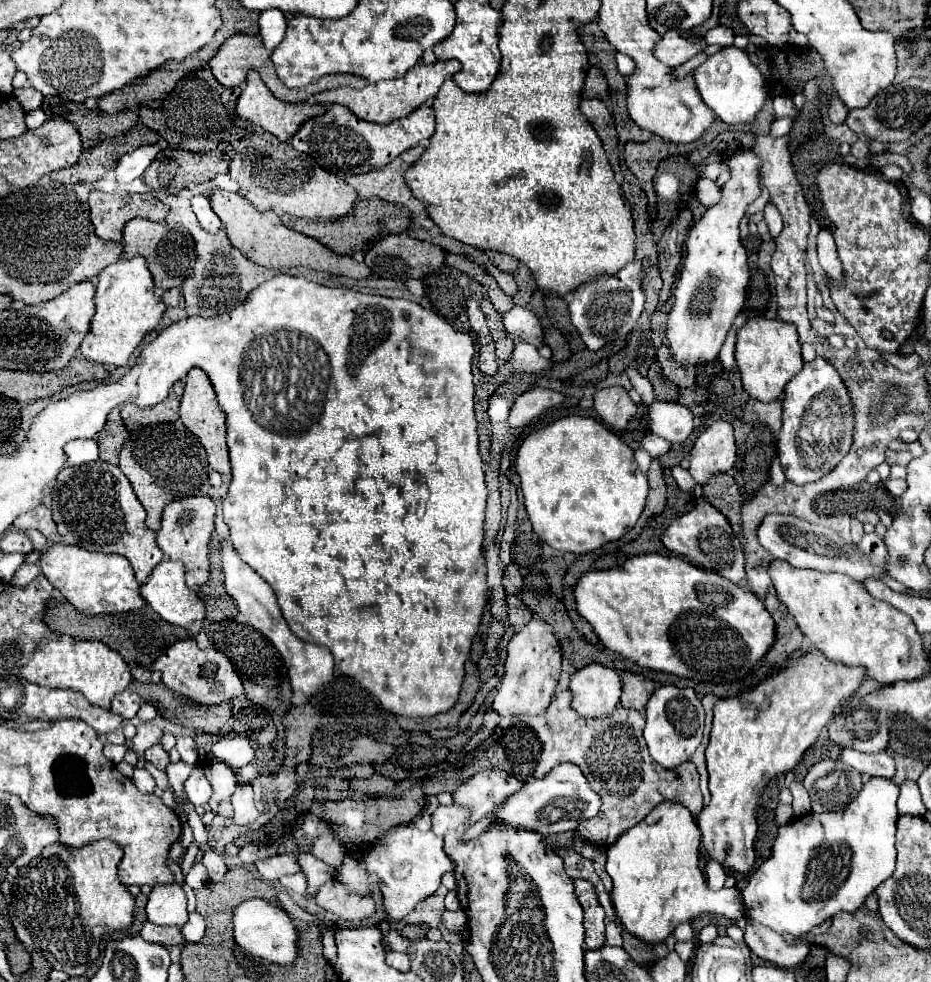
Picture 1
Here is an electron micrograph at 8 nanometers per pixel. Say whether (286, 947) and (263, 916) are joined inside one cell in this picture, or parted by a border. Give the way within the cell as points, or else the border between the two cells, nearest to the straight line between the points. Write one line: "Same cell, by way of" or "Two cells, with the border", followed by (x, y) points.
Same cell, by way of (277, 929)

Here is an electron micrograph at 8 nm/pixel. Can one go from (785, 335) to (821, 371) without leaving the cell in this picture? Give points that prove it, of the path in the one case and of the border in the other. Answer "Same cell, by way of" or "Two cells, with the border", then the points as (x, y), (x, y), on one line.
Two cells, with the border (781, 398), (783, 397), (785, 386), (801, 371), (801, 368), (803, 368), (804, 364)

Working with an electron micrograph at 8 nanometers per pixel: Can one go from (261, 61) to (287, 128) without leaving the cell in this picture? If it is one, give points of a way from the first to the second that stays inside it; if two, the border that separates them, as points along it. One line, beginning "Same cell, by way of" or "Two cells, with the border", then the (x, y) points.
Two cells, with the border (243, 87), (247, 74), (251, 70), (256, 70), (263, 79), (265, 86), (267, 86), (275, 98), (291, 104), (311, 102)

